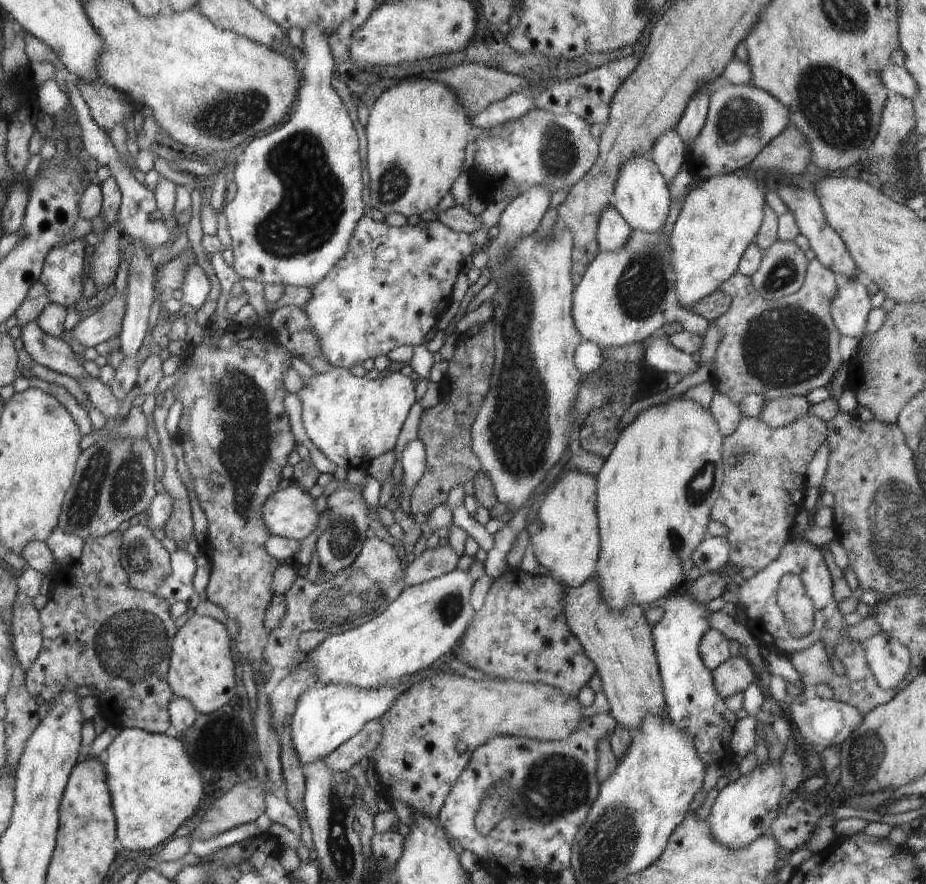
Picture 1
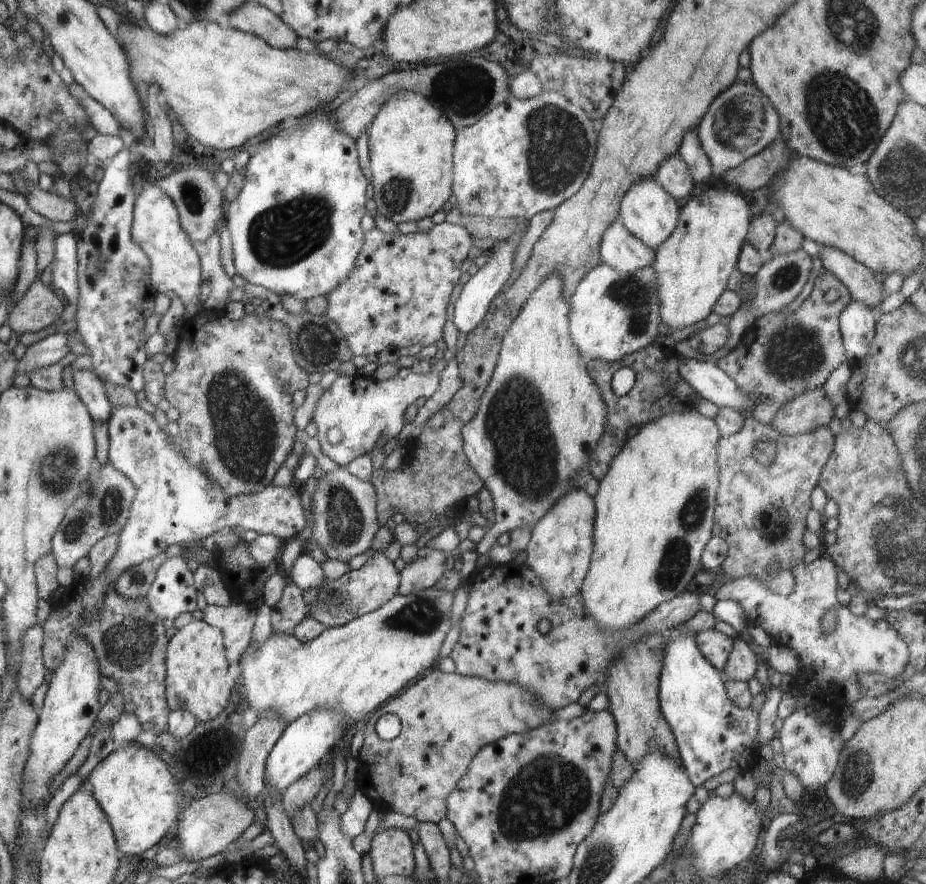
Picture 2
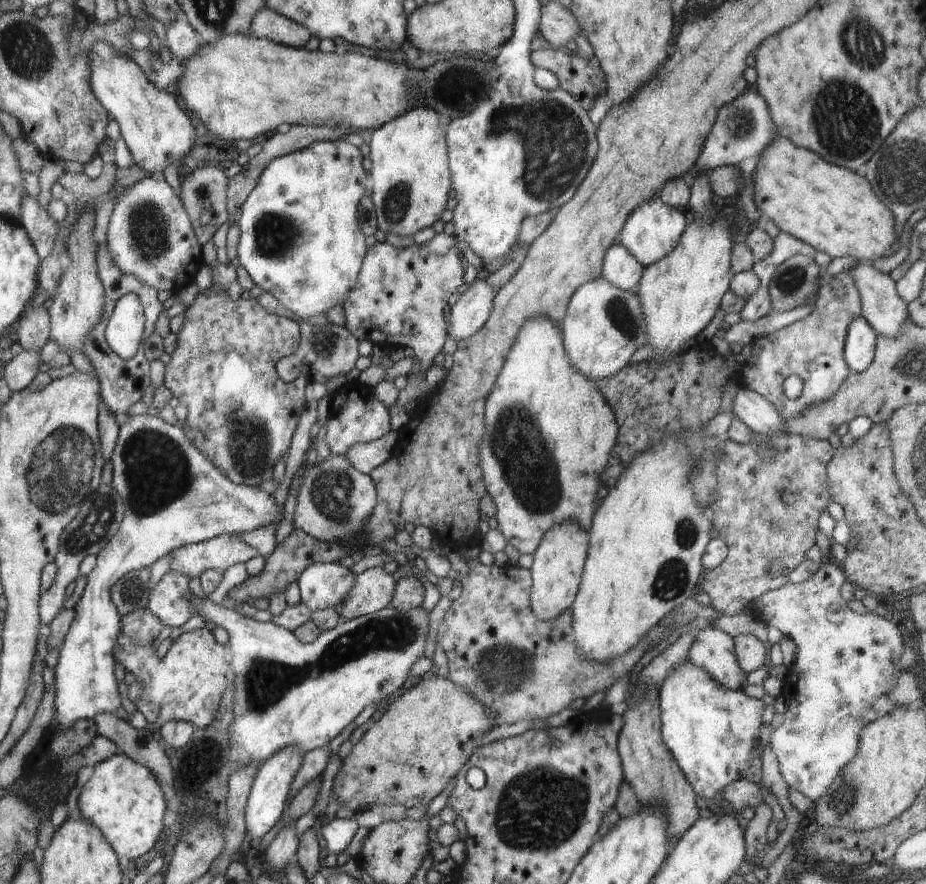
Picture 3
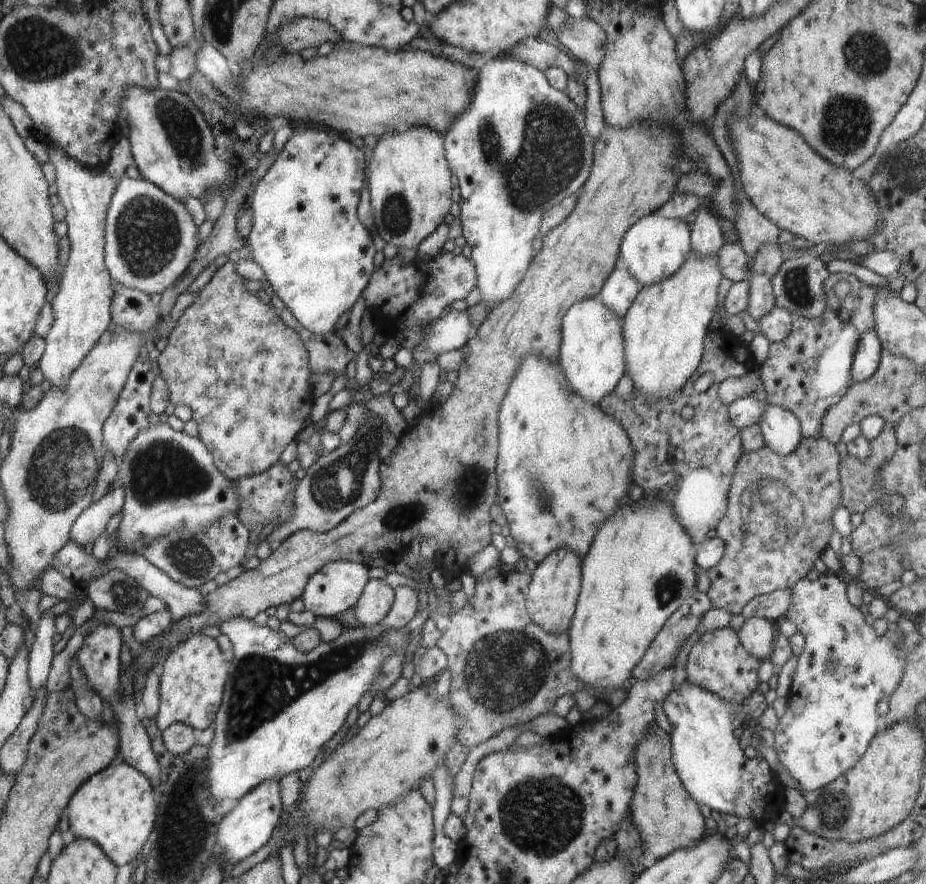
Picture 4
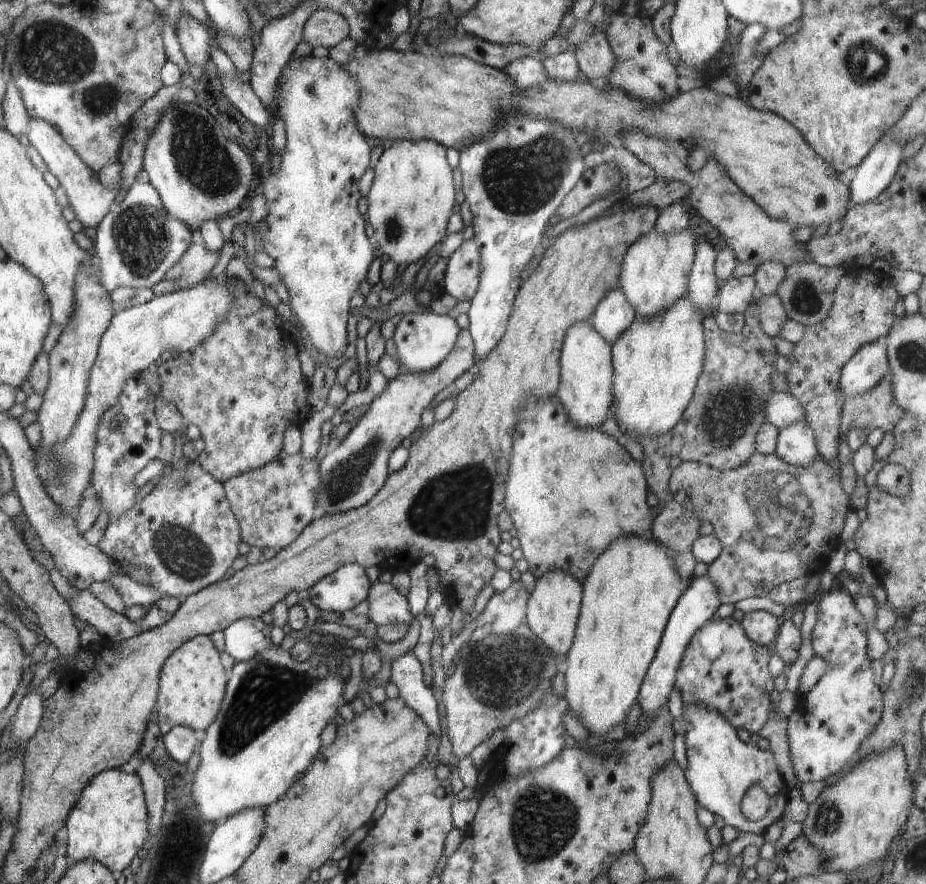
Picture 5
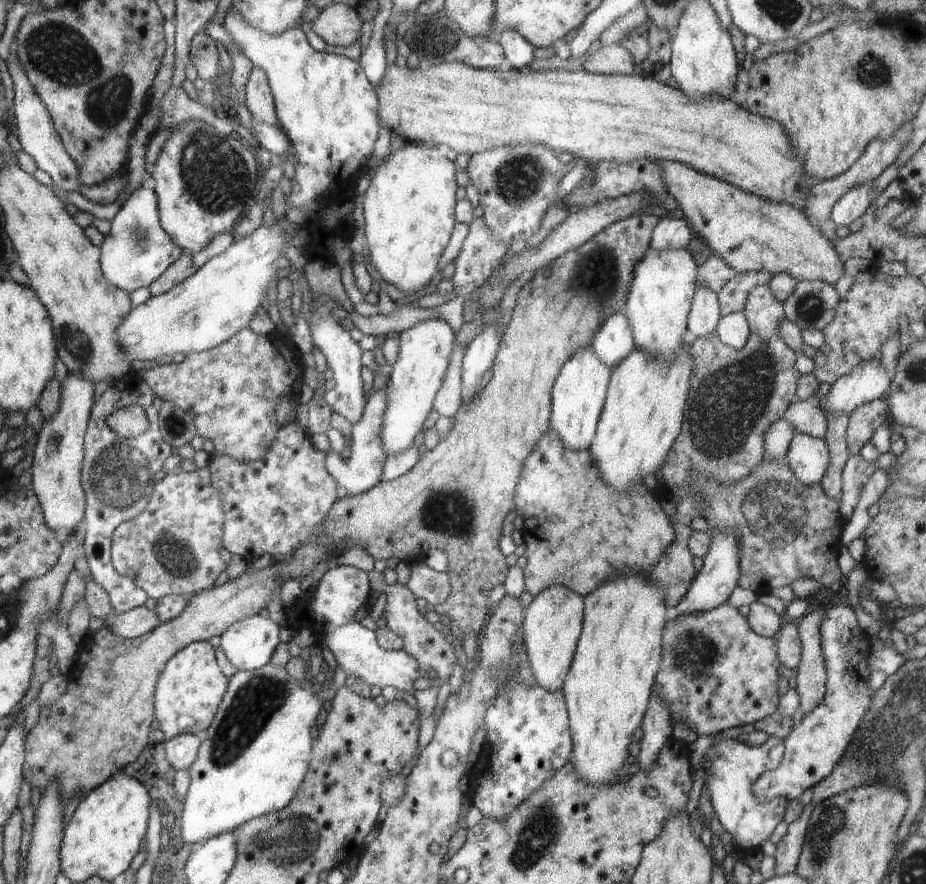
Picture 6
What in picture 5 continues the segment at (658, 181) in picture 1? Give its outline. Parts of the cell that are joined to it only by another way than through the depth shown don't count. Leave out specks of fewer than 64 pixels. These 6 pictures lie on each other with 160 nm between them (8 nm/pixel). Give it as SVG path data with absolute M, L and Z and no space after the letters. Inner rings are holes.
M652 227L628 247L621 266L619 287L635 308L636 317L657 315L686 293L695 246L694 237L688 230L661 233Z

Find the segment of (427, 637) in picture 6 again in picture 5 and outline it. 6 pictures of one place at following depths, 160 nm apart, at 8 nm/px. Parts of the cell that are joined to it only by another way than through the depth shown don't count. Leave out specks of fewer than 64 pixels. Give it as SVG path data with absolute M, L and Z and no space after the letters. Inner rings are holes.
M378 580L371 584L367 601L370 620L377 627L391 626L394 623L410 626L414 618L408 599L392 583Z

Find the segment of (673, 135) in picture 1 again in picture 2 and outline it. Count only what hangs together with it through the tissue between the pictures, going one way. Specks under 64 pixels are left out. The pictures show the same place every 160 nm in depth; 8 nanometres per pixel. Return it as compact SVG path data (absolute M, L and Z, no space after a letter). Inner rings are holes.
M678 153L666 157L655 176L656 180L681 203L695 192L696 184L691 172Z

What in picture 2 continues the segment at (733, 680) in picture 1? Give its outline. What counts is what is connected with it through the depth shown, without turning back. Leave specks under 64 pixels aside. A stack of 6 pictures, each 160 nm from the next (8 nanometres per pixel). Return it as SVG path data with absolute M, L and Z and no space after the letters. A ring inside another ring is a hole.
M738 637L733 641L733 647L726 661L726 666L722 670L725 681L742 680L742 682L748 682L755 677L758 657L749 645L748 638L741 639Z

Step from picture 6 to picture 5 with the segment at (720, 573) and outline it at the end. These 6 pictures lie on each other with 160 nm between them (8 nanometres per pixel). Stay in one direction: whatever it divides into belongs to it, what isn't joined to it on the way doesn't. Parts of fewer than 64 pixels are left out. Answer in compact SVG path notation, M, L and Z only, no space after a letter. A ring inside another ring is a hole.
M706 575L697 578L693 576L684 594L678 599L670 613L668 622L666 623L660 644L658 645L654 660L651 660L650 666L646 671L646 676L640 685L637 696L637 702L640 704L646 716L655 715L664 705L670 691L675 688L675 676L679 671L679 666L684 656L686 647L696 634L708 620L710 620L721 605L717 595L717 587Z

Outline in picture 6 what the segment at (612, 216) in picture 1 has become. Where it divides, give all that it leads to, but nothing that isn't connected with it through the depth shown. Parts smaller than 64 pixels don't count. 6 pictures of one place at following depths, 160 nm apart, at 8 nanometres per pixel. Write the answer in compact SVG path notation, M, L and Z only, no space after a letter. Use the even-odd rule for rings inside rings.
M623 310L615 312L600 326L591 342L593 351L611 370L626 358L635 347L633 332Z

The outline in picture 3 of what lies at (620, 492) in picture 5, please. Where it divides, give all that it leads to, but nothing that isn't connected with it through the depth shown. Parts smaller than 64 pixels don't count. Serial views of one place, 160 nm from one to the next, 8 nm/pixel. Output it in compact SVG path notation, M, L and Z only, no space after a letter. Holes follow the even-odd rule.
M537 316L523 322L510 347L509 353L506 355L506 360L496 377L494 388L485 400L485 417L483 421L484 432L479 446L478 460L487 493L495 502L497 512L495 517L498 522L497 529L504 535L507 542L512 544L520 554L533 555L546 531L549 531L549 528L552 528L555 524L564 522L565 520L572 521L572 516L574 516L574 520L578 520L588 531L591 527L591 520L595 511L594 508L598 506L596 490L598 490L598 484L600 484L600 472L608 464L608 456L611 455L611 450L614 448L614 444L616 444L618 425L614 411L606 402L602 393L592 383L592 380L585 374L582 374L567 357L563 345L561 324L559 325L545 316Z

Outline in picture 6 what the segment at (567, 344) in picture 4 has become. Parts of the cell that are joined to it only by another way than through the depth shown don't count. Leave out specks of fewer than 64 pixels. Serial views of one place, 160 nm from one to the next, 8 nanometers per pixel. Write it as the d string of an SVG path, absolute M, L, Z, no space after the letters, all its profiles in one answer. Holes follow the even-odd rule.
M591 345L577 348L572 353L572 356L561 366L553 384L549 426L558 433L565 447L571 448L573 451L589 448L603 411L610 377L611 368L599 359L599 356L593 351Z

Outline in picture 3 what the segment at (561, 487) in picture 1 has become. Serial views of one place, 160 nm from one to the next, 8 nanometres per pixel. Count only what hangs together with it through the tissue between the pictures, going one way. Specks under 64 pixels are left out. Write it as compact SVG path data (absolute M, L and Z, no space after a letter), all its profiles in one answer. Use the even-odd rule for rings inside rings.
M569 520L555 524L542 537L533 554L530 595L531 609L540 620L549 621L571 608L581 583L588 539L589 531Z

